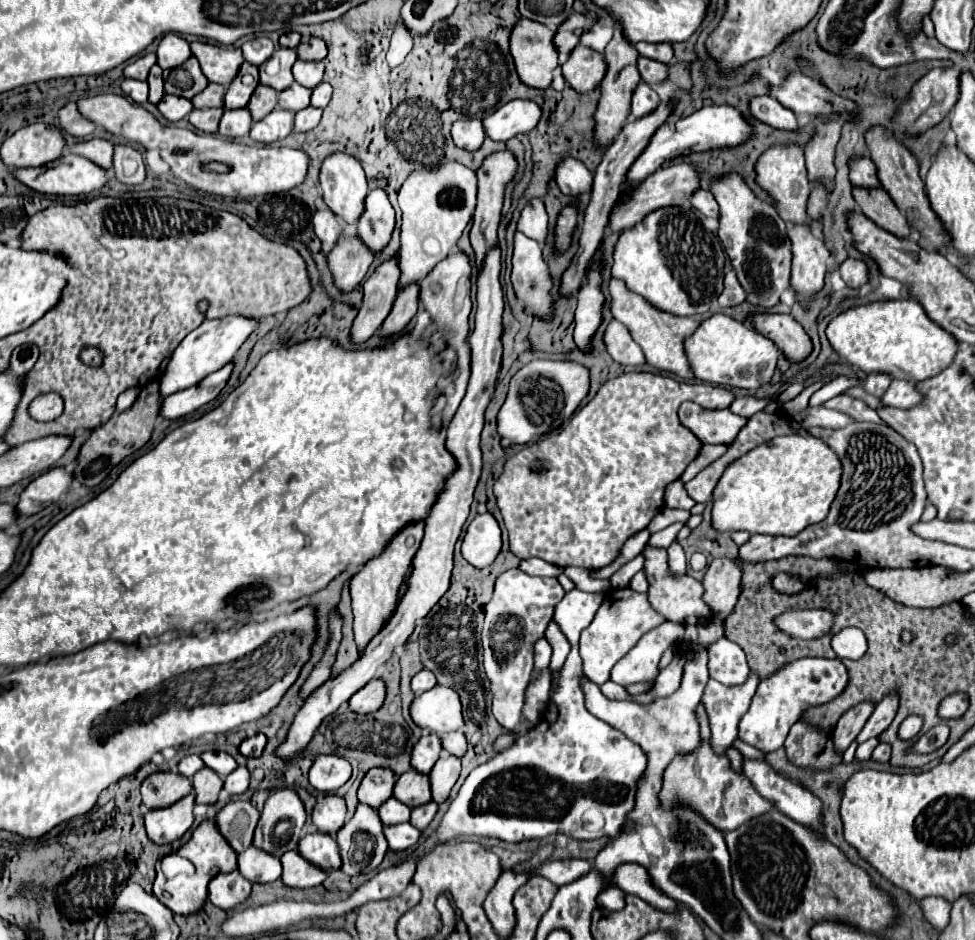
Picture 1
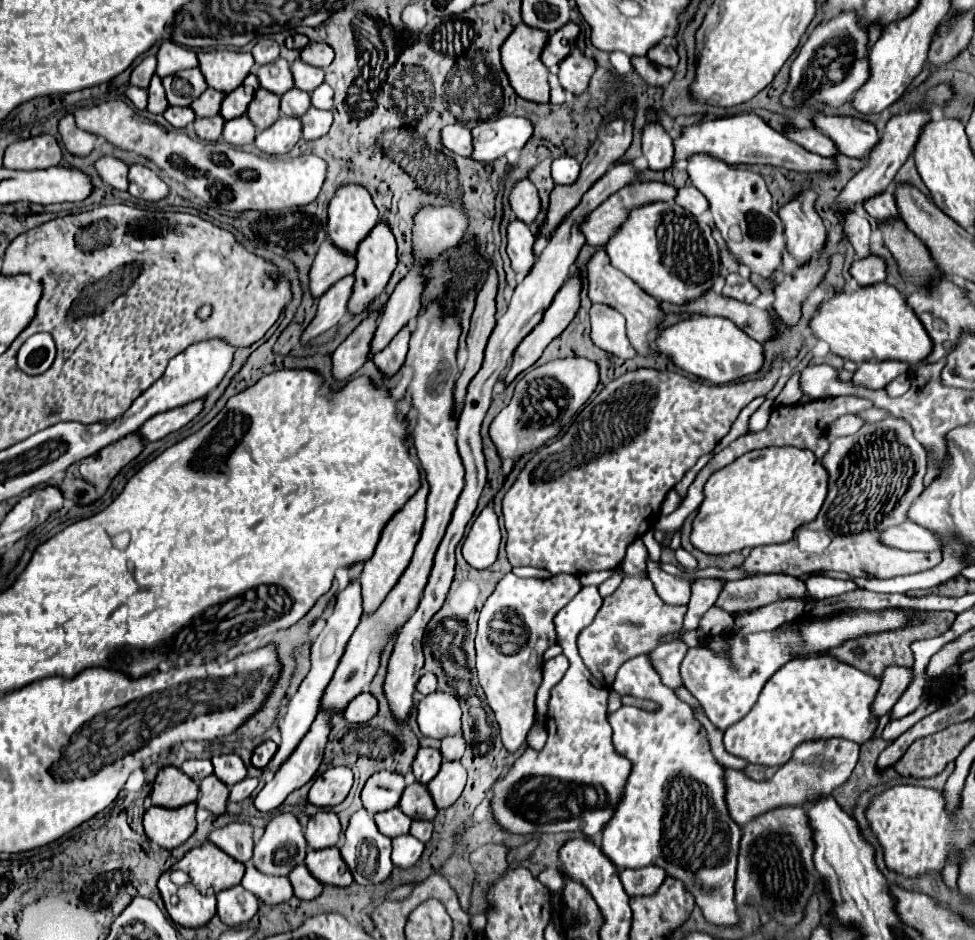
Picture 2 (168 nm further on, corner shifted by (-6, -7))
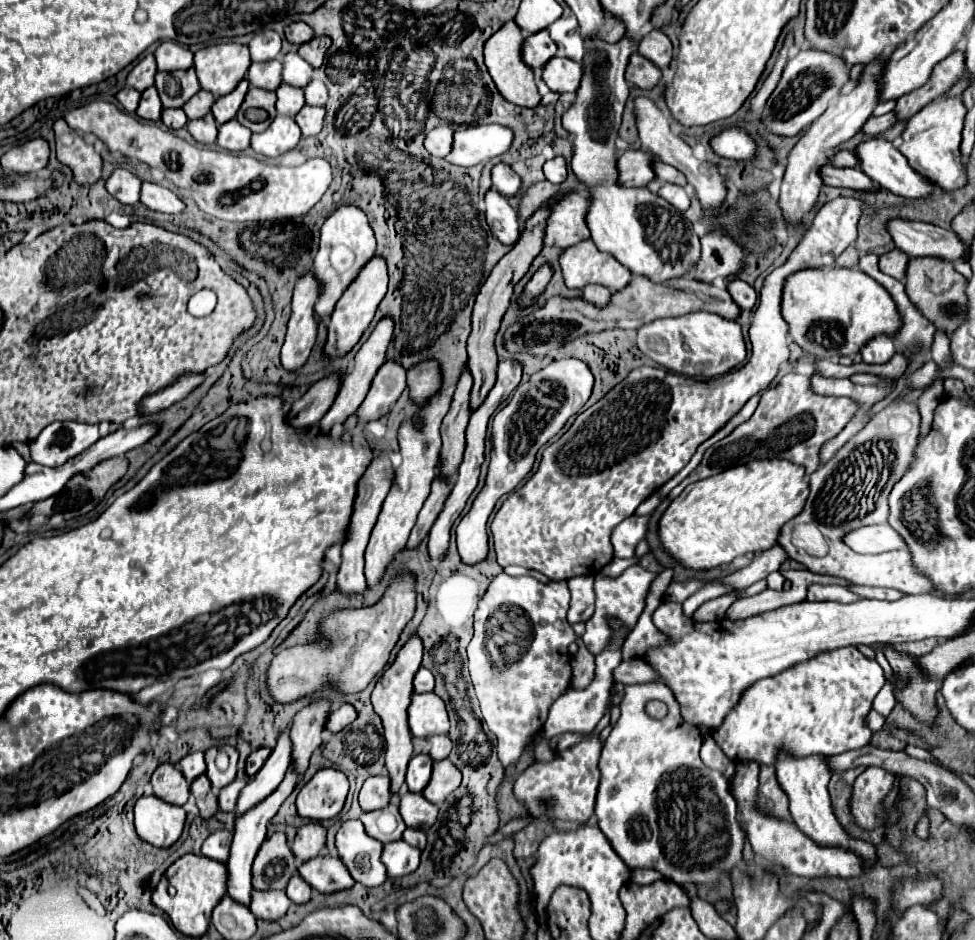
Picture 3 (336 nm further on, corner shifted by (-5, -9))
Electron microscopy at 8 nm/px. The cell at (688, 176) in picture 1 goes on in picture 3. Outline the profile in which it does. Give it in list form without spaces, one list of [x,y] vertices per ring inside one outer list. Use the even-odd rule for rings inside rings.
[[[583,186],[553,204],[547,220],[545,246],[569,248],[585,238],[591,238],[589,226],[585,226],[585,210],[589,210],[589,198]]]

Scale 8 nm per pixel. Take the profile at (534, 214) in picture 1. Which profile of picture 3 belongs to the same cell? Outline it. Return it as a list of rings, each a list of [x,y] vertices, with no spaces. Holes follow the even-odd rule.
[[[497,164],[493,168],[493,186],[497,188],[499,194],[503,194],[507,200],[517,198],[521,194],[521,178],[511,170],[507,164]]]

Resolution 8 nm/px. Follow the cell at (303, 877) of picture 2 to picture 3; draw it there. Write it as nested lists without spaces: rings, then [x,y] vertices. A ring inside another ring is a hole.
[[[295,874],[295,876],[291,876],[291,880],[289,880],[285,892],[289,894],[291,902],[295,902],[295,904],[305,904],[305,902],[311,900],[313,888],[311,888],[299,874]]]

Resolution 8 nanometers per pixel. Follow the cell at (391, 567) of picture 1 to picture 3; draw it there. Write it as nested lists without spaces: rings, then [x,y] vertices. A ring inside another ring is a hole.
[[[451,396],[435,398],[433,402],[429,402],[429,406],[425,406],[421,410],[419,416],[423,418],[423,424],[425,424],[423,430],[415,430],[411,420],[403,422],[403,426],[399,430],[399,446],[401,446],[403,464],[395,470],[393,486],[383,502],[383,510],[379,514],[379,520],[371,532],[371,540],[365,550],[365,578],[367,578],[369,588],[377,586],[383,580],[387,568],[395,562],[395,556],[405,548],[407,538],[417,522],[417,514],[419,514],[425,498],[429,496],[431,480],[435,478],[435,466],[437,466],[439,450],[441,450],[439,424],[449,410],[449,402],[451,402]],[[431,424],[433,424],[433,434],[431,434]]]

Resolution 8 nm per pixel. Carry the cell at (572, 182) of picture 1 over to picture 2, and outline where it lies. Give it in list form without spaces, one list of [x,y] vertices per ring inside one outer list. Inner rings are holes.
[[[570,156],[556,158],[552,162],[552,178],[556,184],[574,184],[580,172],[580,162]]]

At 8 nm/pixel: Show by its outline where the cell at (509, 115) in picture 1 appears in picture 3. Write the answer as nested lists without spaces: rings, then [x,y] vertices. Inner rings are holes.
[[[501,124],[471,126],[453,136],[453,150],[445,158],[457,166],[477,166],[505,154],[513,144],[513,130]]]

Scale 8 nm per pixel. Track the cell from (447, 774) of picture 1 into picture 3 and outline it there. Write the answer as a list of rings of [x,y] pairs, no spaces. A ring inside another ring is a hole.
[[[445,758],[433,764],[433,776],[423,790],[423,796],[435,806],[441,806],[441,802],[445,802],[445,798],[453,794],[457,786],[461,786],[461,772],[457,770],[457,766],[453,766],[449,758]]]

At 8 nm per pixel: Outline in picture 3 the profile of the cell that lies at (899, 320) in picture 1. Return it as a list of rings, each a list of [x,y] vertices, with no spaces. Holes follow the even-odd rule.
[[[847,268],[799,270],[799,272],[791,274],[785,282],[781,312],[783,312],[783,318],[789,324],[789,334],[793,336],[793,340],[803,350],[807,350],[807,352],[811,352],[819,358],[829,358],[833,354],[855,356],[875,336],[885,334],[885,336],[893,338],[903,326],[901,314],[899,314],[897,304],[893,302],[891,294],[879,282],[869,278],[865,272],[853,272],[853,270],[847,270]]]

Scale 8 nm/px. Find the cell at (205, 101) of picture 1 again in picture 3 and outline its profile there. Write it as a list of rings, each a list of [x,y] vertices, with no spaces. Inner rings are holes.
[[[199,90],[199,92],[183,106],[183,110],[185,110],[185,114],[187,114],[189,120],[203,118],[205,114],[211,112],[213,102],[215,102],[215,96],[213,96],[213,94],[209,94],[209,92],[205,92],[205,90]]]

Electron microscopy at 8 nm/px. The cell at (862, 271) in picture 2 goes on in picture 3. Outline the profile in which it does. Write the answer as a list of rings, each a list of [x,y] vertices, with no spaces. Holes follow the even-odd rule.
[[[891,250],[883,256],[879,256],[879,270],[887,276],[893,276],[897,280],[903,280],[905,276],[905,268],[907,268],[907,260],[909,256],[901,250]]]

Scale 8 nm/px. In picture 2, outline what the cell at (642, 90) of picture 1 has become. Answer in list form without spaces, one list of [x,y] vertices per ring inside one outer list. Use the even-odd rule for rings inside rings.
[[[648,114],[650,122],[642,132],[642,152],[648,160],[650,170],[670,170],[674,168],[674,146],[672,138],[662,130],[660,124],[654,122],[654,114]]]

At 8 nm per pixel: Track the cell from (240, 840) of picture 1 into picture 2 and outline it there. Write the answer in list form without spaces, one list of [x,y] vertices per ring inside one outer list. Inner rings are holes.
[[[230,822],[224,828],[214,830],[208,836],[208,840],[238,862],[248,862],[252,856],[252,850],[254,850],[252,826],[246,822],[244,824]]]

